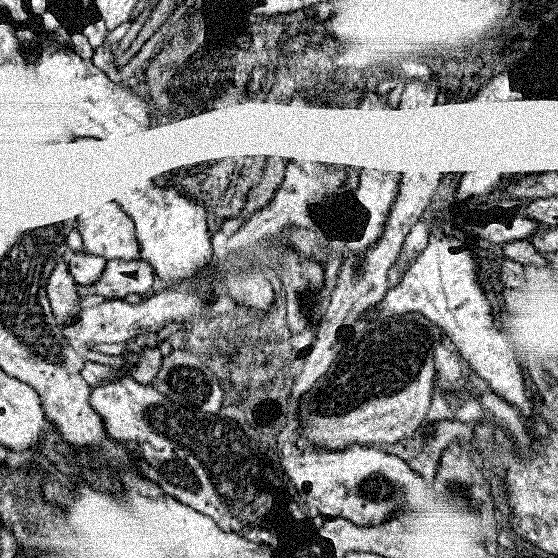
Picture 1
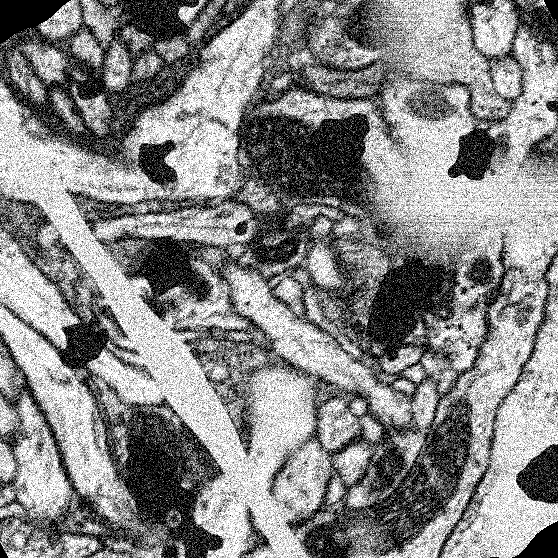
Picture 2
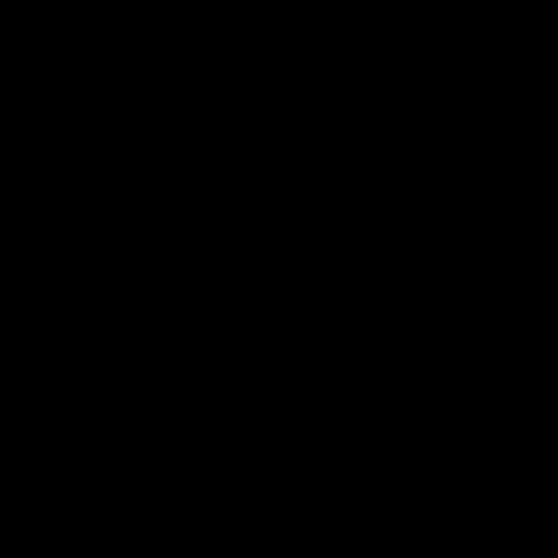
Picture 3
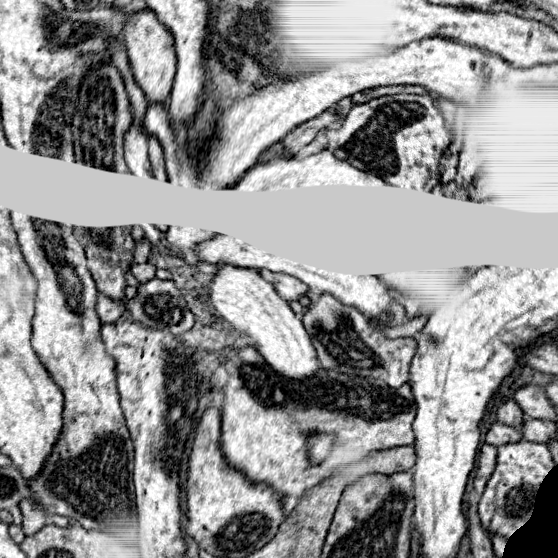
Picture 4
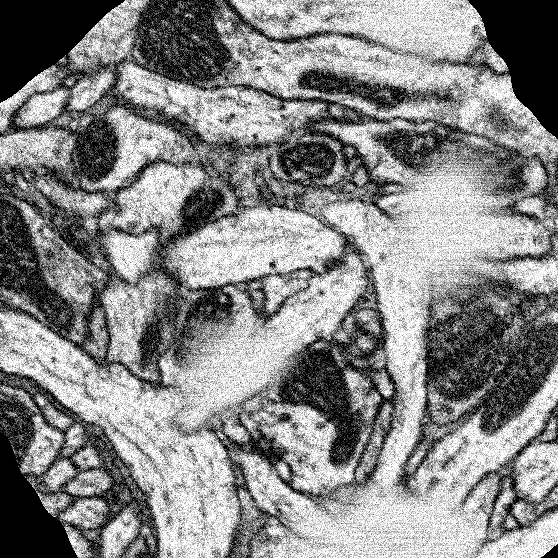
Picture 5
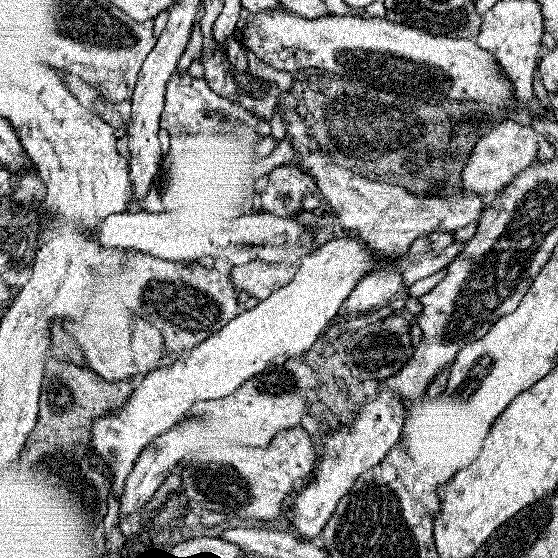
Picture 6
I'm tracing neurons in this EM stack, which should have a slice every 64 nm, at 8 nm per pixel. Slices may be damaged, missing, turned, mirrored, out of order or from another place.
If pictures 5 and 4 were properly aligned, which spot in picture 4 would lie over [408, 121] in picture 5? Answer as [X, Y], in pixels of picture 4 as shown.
[84, 262]

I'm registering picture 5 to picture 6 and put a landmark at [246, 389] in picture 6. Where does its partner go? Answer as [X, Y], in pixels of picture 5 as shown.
[183, 217]

